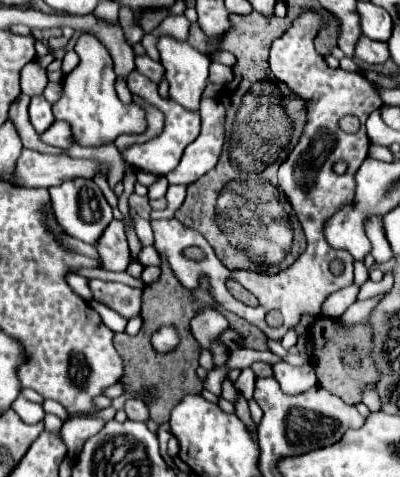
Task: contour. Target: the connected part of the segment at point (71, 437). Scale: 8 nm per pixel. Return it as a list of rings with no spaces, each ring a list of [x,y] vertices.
[[[68,418],[62,426],[62,438],[68,446],[68,458],[76,460],[82,452],[84,442],[96,432],[100,432],[102,426],[104,422],[96,418]]]

